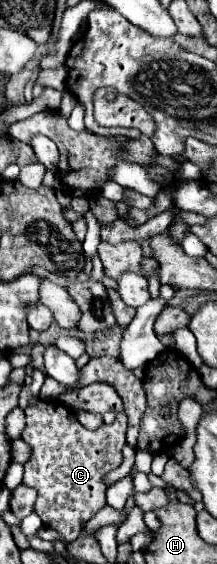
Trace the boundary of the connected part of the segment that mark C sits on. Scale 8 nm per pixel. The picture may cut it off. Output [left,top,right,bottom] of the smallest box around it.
[21,400,127,544]

